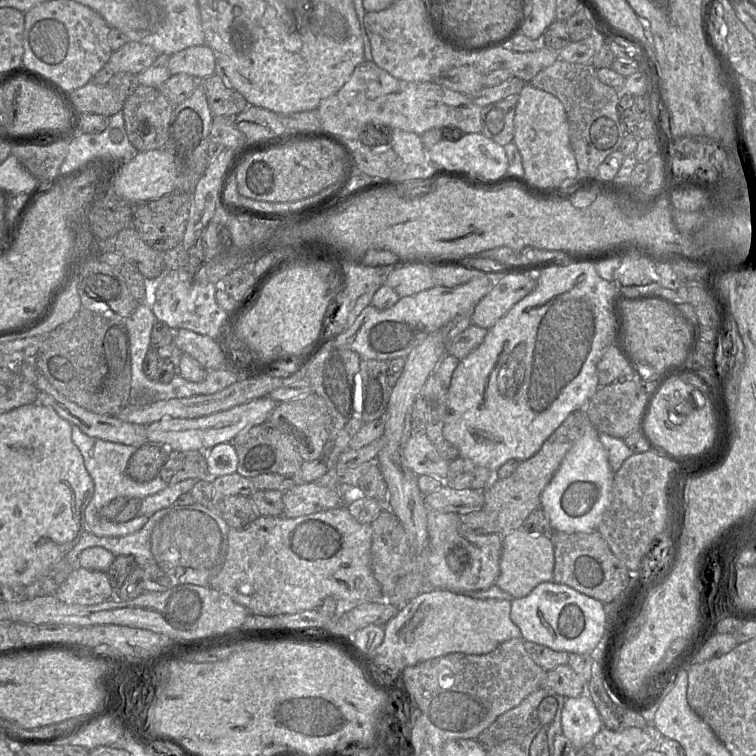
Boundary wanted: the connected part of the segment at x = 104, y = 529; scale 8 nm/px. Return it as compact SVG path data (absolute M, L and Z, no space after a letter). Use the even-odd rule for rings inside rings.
M72 426L72 440L80 450L84 465L94 483L93 496L83 512L83 532L98 537L123 537L139 531L147 522L149 516L137 516L125 523L116 523L101 518L100 510L113 499L124 497L126 499L144 499L165 489L168 483L157 476L148 482L136 482L127 474L127 466L137 447L120 443L108 442L84 434L77 426Z

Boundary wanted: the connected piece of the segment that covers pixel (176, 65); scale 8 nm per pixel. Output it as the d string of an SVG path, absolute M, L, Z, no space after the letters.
M206 44L191 46L171 55L168 69L171 75L187 73L203 80L215 73L216 58Z

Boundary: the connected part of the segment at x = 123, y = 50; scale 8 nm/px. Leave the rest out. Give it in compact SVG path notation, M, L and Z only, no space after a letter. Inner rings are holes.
M128 41L120 49L113 51L107 65L114 73L128 72L139 74L157 58L158 52L150 45Z

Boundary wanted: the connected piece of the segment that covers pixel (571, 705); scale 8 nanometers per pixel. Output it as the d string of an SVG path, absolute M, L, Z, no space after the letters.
M587 693L565 699L561 713L561 726L562 733L570 740L575 749L592 743L594 736L605 727L593 700Z

